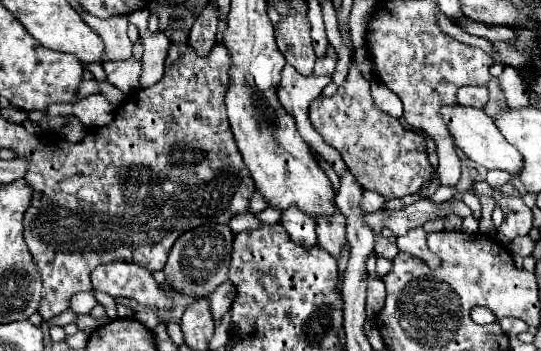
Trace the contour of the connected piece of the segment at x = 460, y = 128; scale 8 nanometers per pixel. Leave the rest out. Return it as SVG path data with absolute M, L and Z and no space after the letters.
M444 106L444 108L440 108L438 114L444 120L444 124L448 126L456 148L460 148L468 160L484 166L486 170L494 170L494 168L506 170L512 176L516 176L522 170L522 158L518 156L518 150L506 142L506 138L498 132L496 124L492 122L490 116L486 116L484 110L464 108L464 106Z

